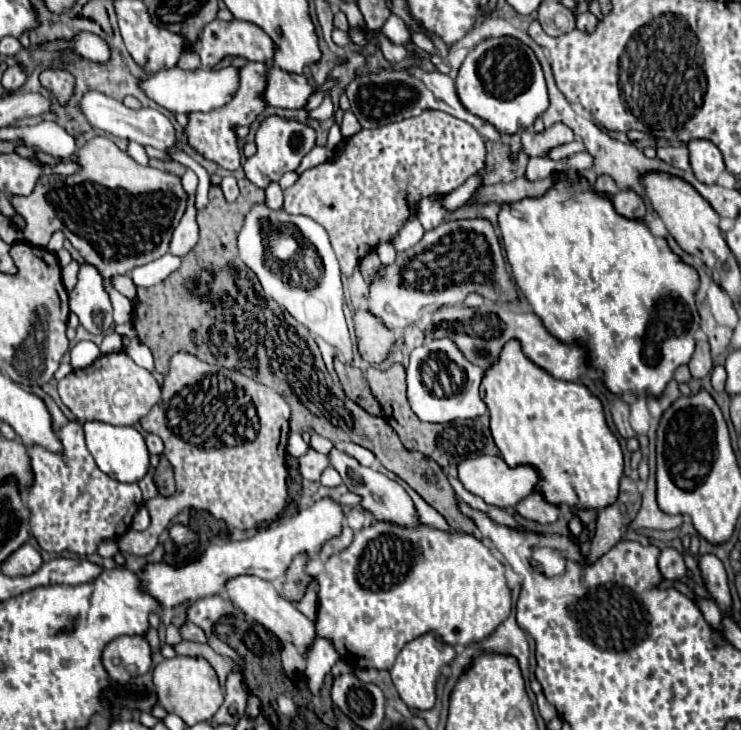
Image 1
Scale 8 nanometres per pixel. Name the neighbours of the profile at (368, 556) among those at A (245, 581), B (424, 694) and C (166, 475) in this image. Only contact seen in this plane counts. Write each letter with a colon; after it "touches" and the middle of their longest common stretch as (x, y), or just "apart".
A: touches (315, 628)
B: touches (417, 638)
C: apart

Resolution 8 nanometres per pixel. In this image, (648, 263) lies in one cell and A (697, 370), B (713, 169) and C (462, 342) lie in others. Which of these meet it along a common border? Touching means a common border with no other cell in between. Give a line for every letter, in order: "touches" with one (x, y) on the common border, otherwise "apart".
A: touches (693, 352)
B: apart
C: touches (557, 338)

